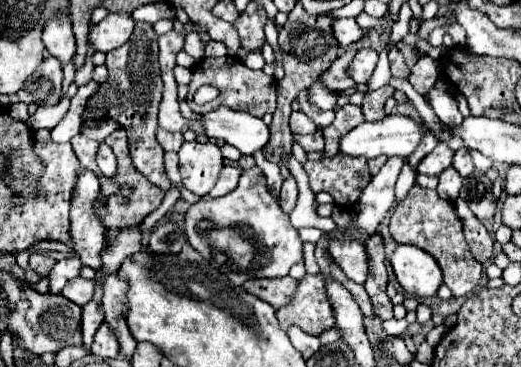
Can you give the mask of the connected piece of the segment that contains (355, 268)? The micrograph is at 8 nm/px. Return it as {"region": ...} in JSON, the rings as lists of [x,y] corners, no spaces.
{"region":[[[361,240],[351,244],[333,244],[331,248],[333,260],[345,272],[345,276],[357,284],[363,284],[367,278],[367,256]]]}

